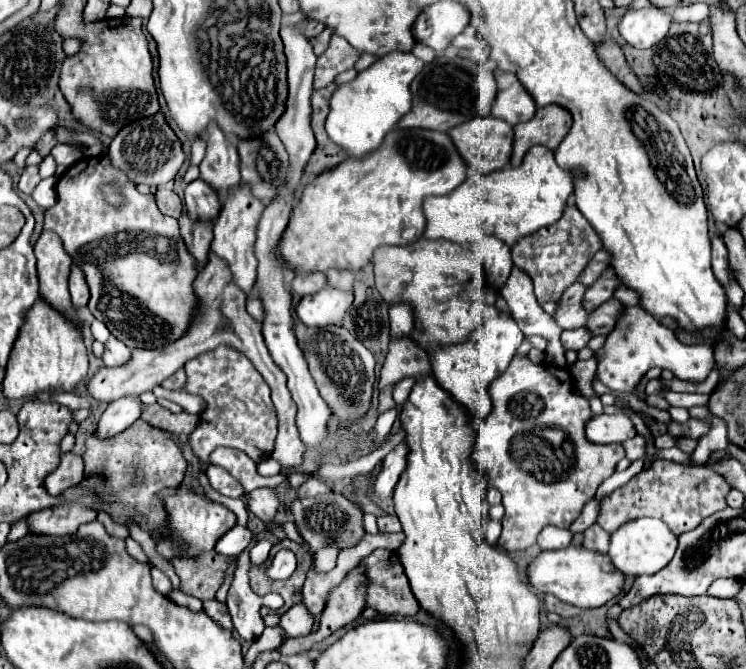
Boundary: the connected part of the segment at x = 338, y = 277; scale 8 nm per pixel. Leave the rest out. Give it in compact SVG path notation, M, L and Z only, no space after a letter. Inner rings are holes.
M328 269L324 275L326 275L328 285L352 291L352 279L354 279L352 271L346 271L346 269Z

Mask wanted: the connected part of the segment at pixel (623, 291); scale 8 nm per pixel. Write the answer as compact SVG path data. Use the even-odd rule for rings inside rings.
M626 287L616 289L614 299L618 299L622 305L638 305L638 297L634 297L634 293L630 293L630 289L626 289Z

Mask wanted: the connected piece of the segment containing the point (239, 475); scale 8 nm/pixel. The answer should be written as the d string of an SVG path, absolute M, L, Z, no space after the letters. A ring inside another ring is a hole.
M216 449L210 457L210 463L226 469L244 487L246 493L250 493L258 487L278 487L280 483L284 483L288 479L286 473L278 473L274 477L258 475L256 463L250 461L250 457L246 457L246 453L242 453L238 449Z

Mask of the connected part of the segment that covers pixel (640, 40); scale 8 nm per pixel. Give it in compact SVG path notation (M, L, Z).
M650 5L644 9L628 9L618 29L632 47L648 49L666 37L670 23L672 15L666 9Z

